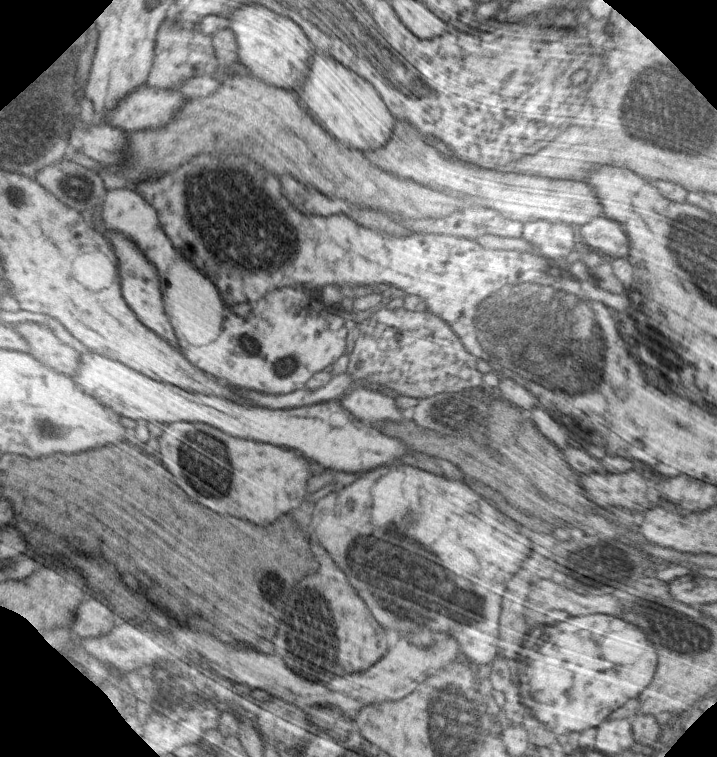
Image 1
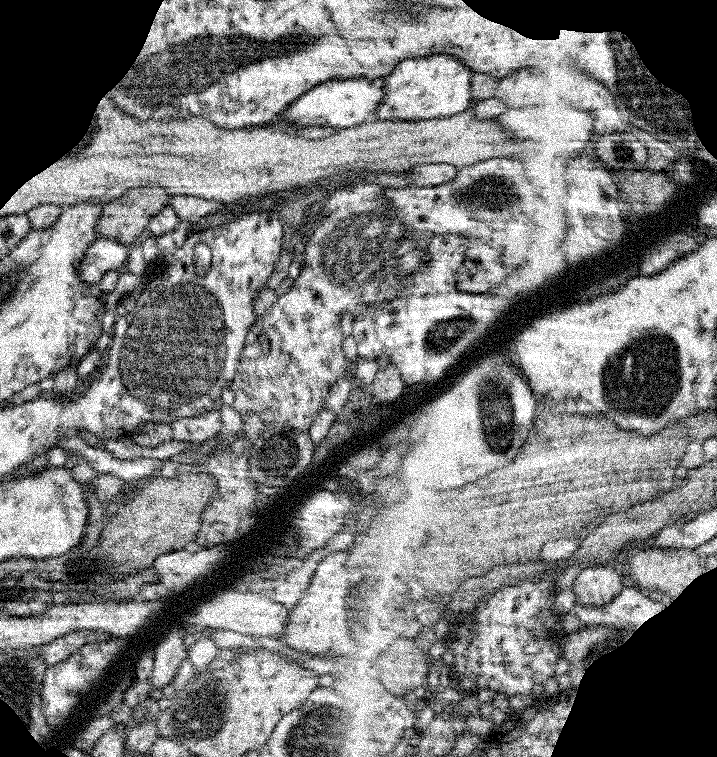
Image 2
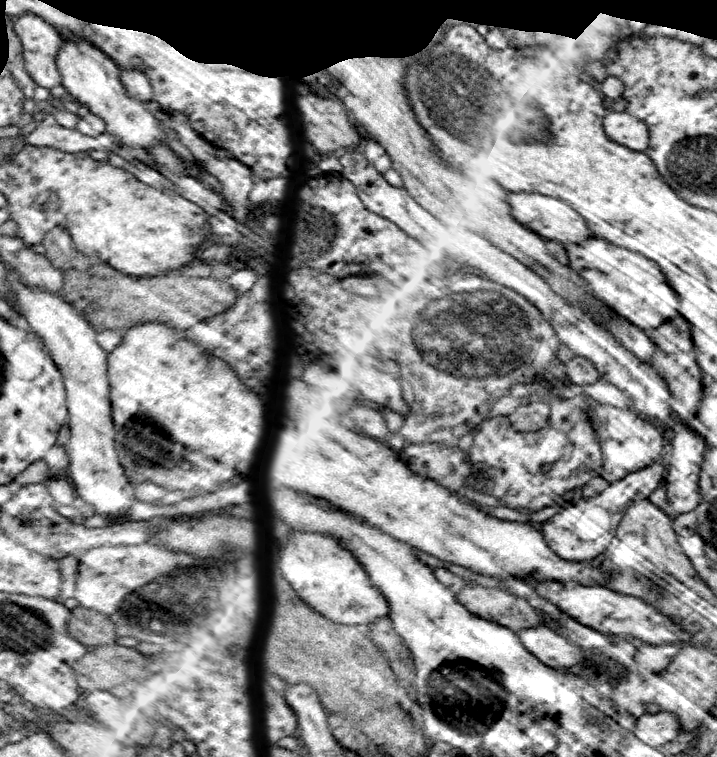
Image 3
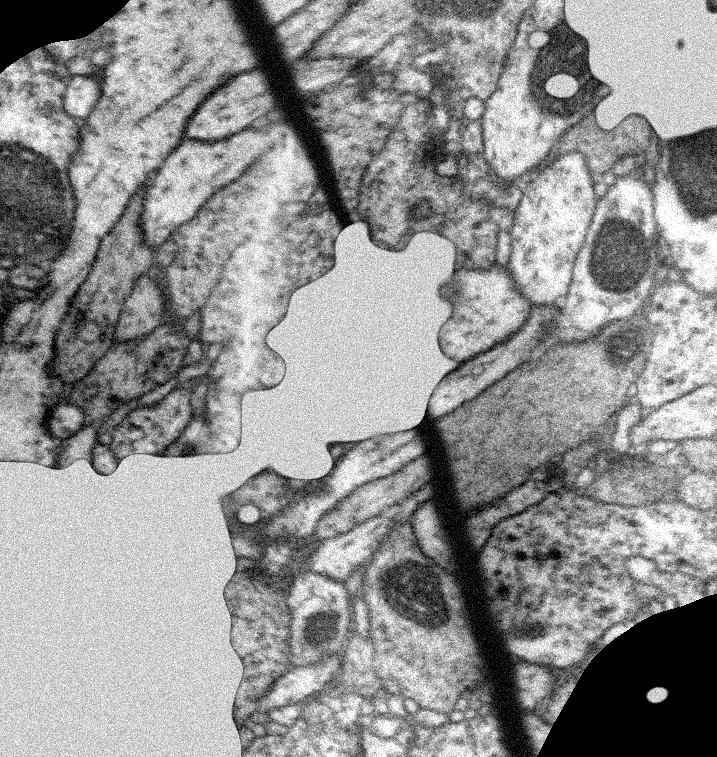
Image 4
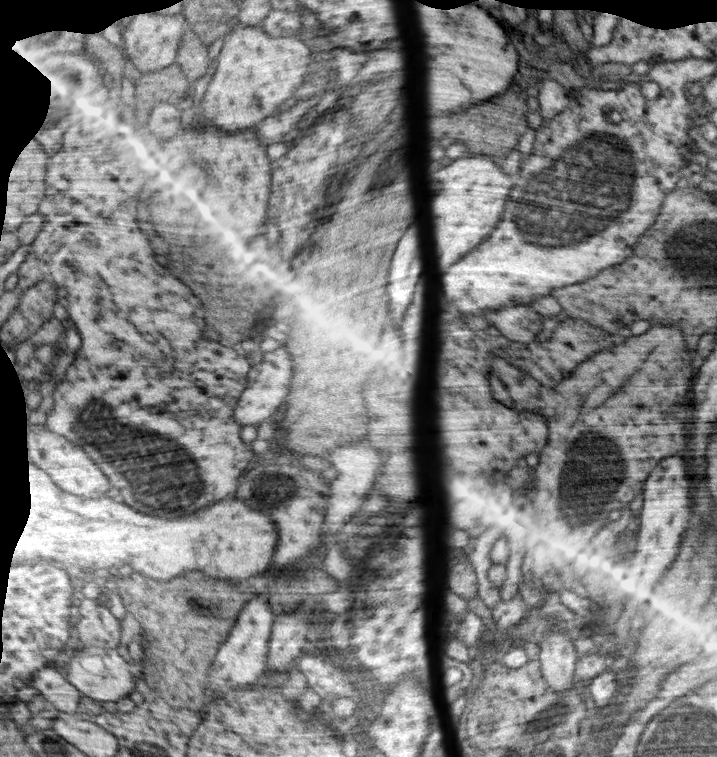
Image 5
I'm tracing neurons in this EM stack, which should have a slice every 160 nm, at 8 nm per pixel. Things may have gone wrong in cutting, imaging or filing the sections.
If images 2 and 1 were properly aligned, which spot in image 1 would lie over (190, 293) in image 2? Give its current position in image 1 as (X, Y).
(515, 288)

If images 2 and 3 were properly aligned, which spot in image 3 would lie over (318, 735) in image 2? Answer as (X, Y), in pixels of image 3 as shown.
(30, 626)

